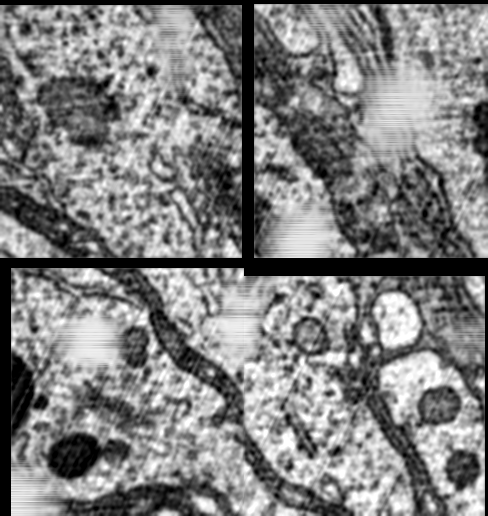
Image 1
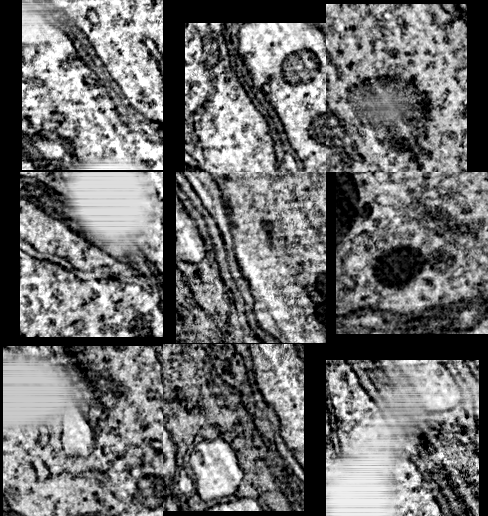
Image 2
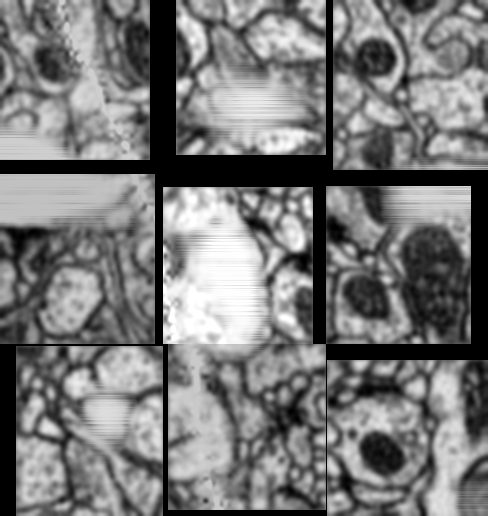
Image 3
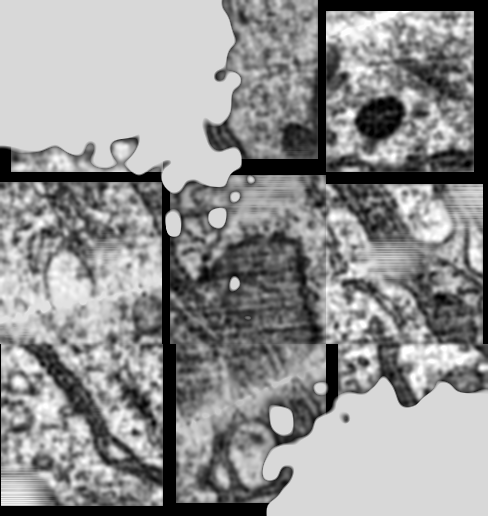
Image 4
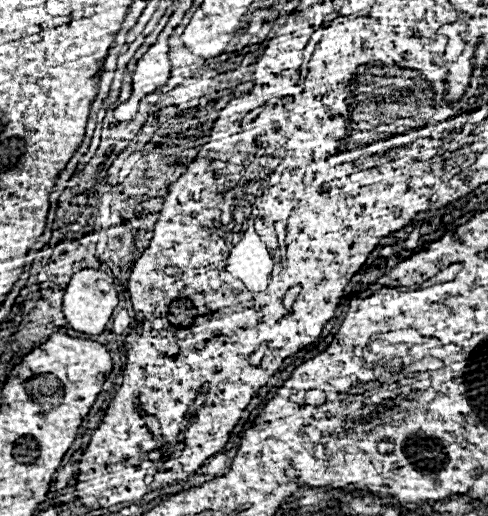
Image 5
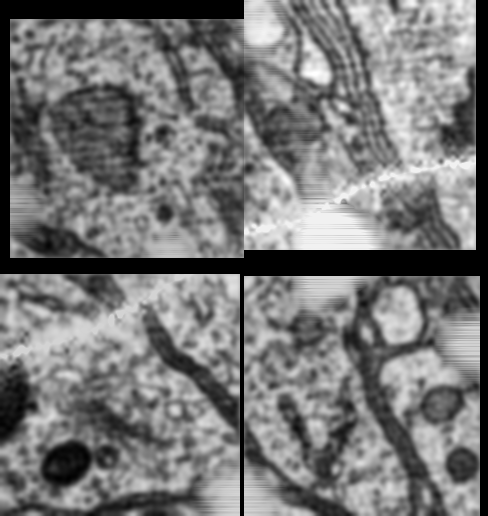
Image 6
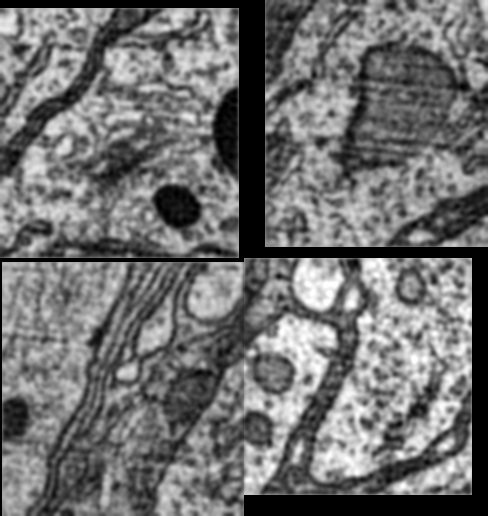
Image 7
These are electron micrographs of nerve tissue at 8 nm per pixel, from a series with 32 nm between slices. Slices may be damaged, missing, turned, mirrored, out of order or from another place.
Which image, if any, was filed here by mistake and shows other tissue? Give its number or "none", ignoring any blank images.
3

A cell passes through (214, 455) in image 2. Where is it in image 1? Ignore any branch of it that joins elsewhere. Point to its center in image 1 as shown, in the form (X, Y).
(395, 312)

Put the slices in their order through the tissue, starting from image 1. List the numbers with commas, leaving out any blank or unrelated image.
1, 2, 6, 5, 4, 7

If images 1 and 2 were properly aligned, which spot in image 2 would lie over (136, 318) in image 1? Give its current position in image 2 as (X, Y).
(144, 302)

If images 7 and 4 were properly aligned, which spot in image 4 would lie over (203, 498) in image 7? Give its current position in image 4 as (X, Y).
(115, 249)

